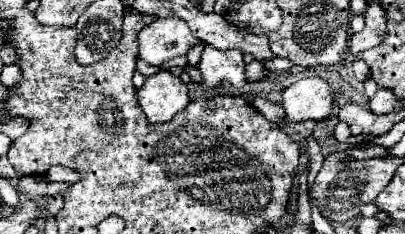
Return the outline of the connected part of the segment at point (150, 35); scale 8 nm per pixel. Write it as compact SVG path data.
M157 19L139 33L139 59L161 65L177 55L185 55L193 45L197 45L197 39L183 19Z

